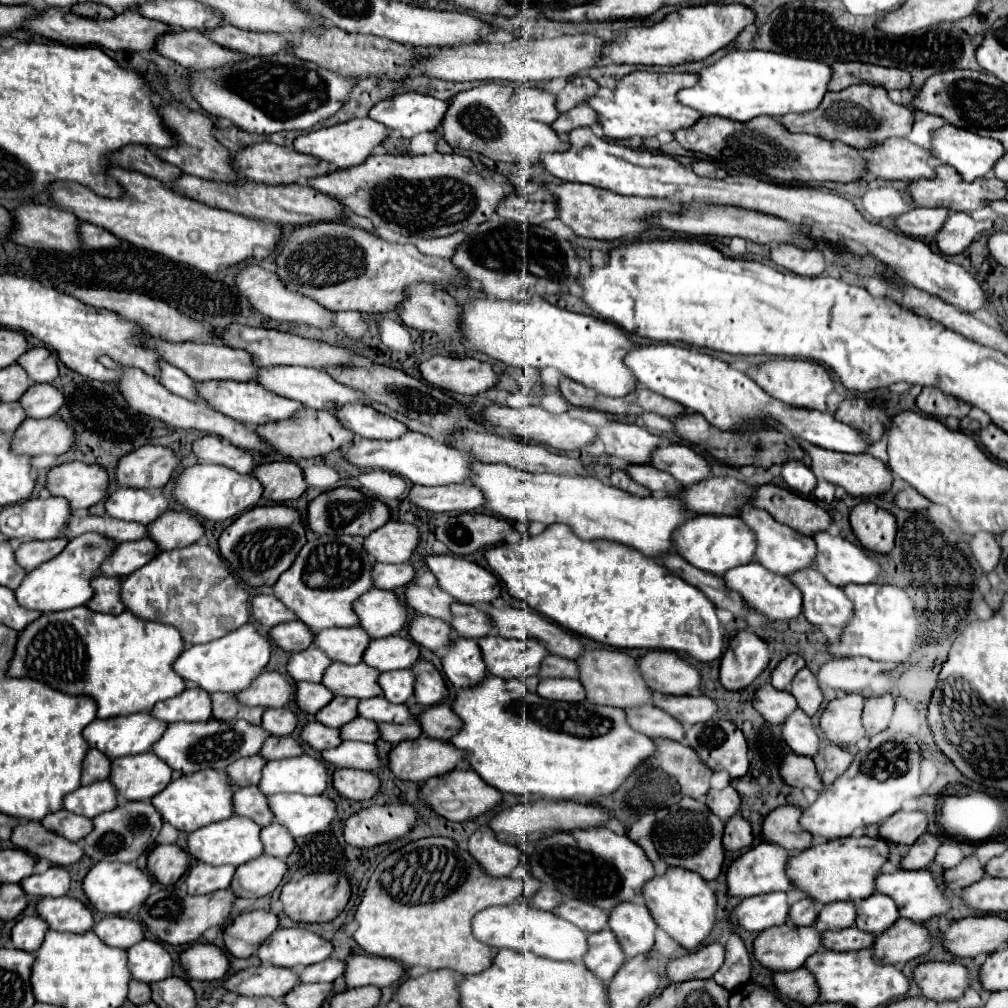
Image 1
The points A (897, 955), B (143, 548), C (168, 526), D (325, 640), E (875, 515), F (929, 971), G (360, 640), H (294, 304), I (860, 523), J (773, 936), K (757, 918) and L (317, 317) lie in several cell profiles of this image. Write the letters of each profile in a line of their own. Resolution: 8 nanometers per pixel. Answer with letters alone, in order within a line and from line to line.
A
B
C
D G
E I
F
H L
J
K

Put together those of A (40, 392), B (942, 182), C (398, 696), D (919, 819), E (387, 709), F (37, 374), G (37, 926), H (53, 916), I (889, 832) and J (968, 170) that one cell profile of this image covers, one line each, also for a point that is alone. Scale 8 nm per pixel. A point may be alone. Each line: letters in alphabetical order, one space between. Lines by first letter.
A
B
C
D I
E
F
G
H
J

